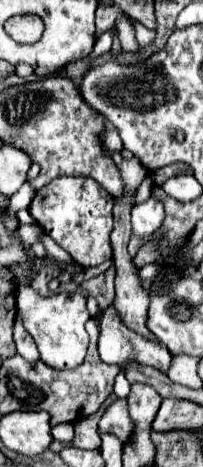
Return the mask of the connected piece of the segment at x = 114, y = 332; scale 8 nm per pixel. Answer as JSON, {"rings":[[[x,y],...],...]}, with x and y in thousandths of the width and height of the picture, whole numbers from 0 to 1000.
{"rings":[[[537,651],[488,685],[488,698],[498,698],[498,719],[488,719],[488,762],[507,775],[527,779],[567,779],[586,784],[586,801],[567,809],[557,824],[557,839],[586,852],[626,852],[645,822],[616,807],[616,779],[695,779],[695,784],[754,784],[793,797],[823,797],[833,788],[833,775],[842,775],[842,754],[783,732],[783,728],[734,728],[675,711],[655,711],[645,702],[616,698],[616,690],[596,685],[586,668],[557,660],[557,651]]]}

